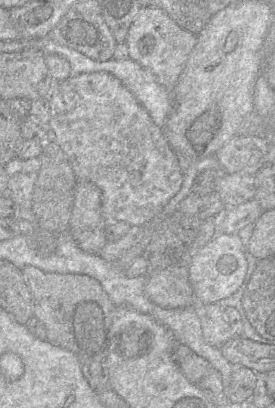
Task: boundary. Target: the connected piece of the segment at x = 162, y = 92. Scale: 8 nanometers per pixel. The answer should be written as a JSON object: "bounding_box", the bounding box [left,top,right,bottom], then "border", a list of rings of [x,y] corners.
{"bounding_box":[30,37,170,129],"border":[[[48,37],[30,39],[30,45],[41,51],[43,54],[56,54],[67,59],[70,64],[72,74],[108,72],[114,75],[121,83],[135,96],[139,103],[146,109],[154,123],[163,129],[168,117],[170,92],[158,83],[155,76],[137,62],[128,58],[126,60],[116,60],[114,58],[107,61],[96,61],[84,54],[54,42]]]}

